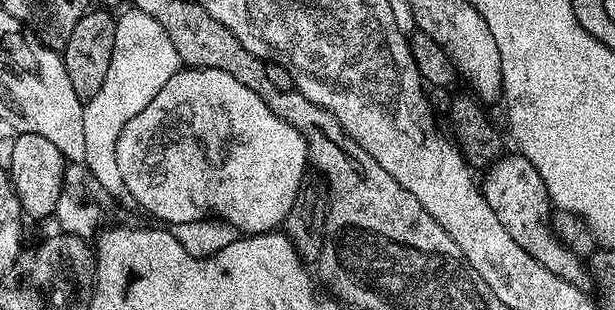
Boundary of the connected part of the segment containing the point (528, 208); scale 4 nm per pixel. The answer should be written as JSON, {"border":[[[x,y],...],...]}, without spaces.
{"border":[[[503,154],[489,168],[485,169],[484,176],[486,176],[486,181],[480,184],[481,195],[488,202],[490,209],[496,214],[496,218],[500,218],[500,226],[504,226],[504,230],[508,230],[508,234],[512,234],[512,242],[516,242],[516,246],[520,246],[520,250],[524,250],[524,254],[534,258],[544,270],[548,270],[556,278],[562,278],[564,282],[572,283],[580,289],[585,289],[588,284],[587,265],[576,254],[572,254],[572,250],[565,248],[554,237],[550,227],[549,219],[552,215],[552,205],[548,190],[544,186],[544,178],[540,178],[536,166],[532,166],[532,162],[528,162],[526,156],[521,154],[513,155]]]}

